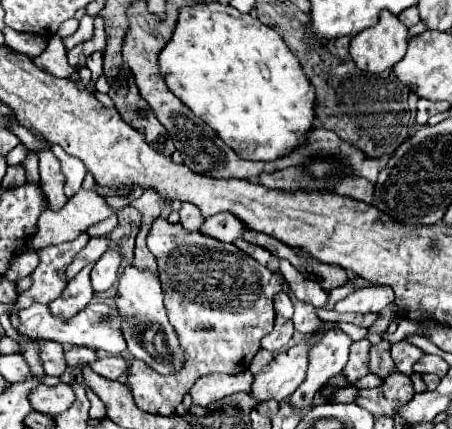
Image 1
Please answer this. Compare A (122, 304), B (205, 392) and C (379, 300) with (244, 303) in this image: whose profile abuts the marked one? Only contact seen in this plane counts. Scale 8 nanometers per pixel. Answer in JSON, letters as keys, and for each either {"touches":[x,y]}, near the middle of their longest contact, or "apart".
{"A":{"touches":[174,332]},"B":{"touches":[216,372]},"C":"apart"}

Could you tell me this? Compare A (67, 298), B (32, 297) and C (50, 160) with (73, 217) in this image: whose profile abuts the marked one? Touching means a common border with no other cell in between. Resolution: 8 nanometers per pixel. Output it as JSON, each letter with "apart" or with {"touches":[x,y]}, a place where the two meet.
{"A":"apart","B":{"touches":[58,244]},"C":{"touches":[60,209]}}

